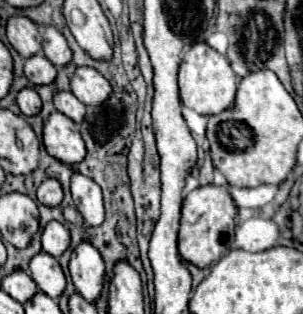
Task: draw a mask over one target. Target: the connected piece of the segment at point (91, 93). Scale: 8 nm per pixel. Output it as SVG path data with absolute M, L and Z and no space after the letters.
M78 67L76 69L76 73L70 81L70 91L84 105L92 105L92 107L102 105L112 95L110 83L92 67Z

